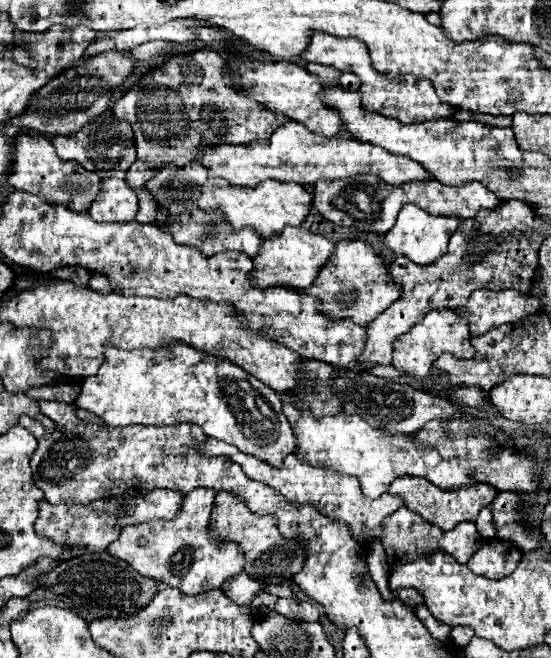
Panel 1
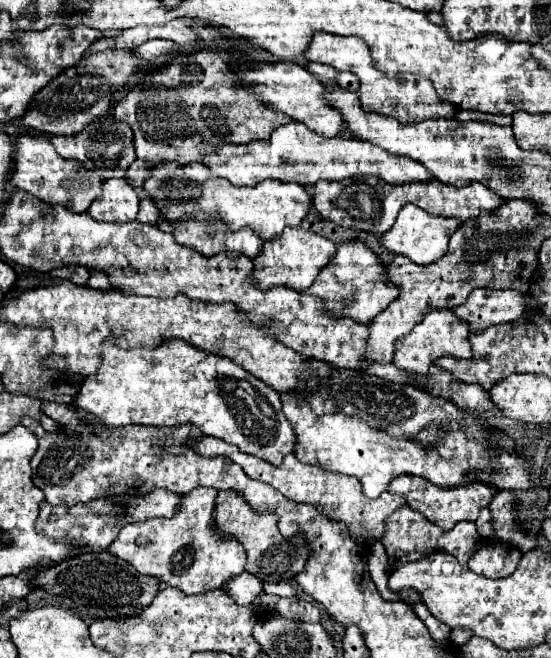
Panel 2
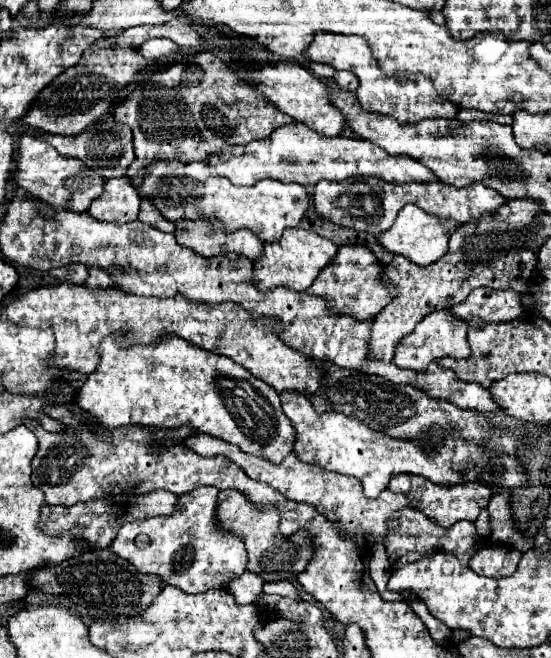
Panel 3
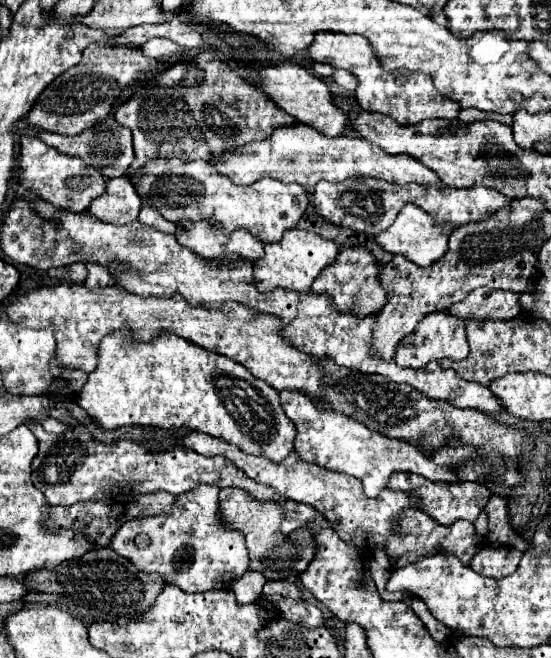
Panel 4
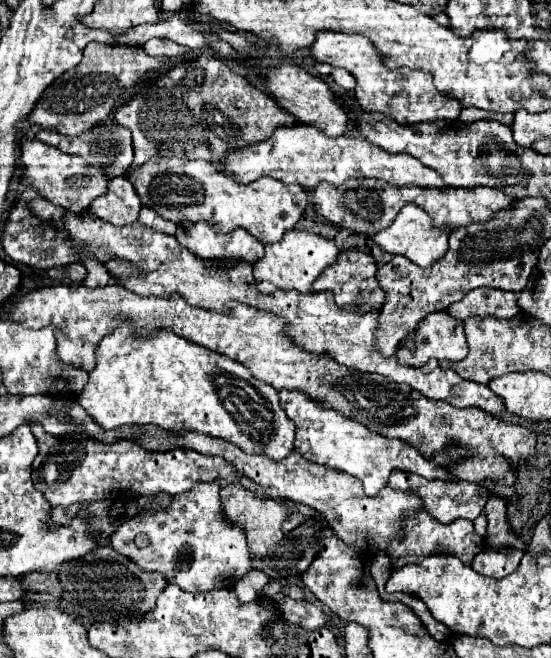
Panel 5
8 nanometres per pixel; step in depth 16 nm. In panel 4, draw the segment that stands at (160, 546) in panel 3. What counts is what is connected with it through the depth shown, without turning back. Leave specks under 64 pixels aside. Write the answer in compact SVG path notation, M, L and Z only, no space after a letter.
M200 484L180 494L170 514L148 516L122 524L110 548L130 560L140 572L156 572L166 584L176 584L184 592L208 592L226 588L232 580L248 572L248 550L240 532L228 530L218 516L218 486Z

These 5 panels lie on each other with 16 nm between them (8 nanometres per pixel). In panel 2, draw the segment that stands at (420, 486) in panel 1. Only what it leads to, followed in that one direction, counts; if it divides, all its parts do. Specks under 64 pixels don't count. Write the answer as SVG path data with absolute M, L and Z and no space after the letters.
M402 476L402 478L394 478L390 482L390 492L394 494L400 494L408 500L408 508L420 512L426 520L434 522L436 526L444 528L444 530L450 530L452 526L456 526L458 522L462 520L468 520L468 522L474 522L478 518L478 512L482 508L486 508L492 498L494 498L494 488L488 486L488 484L468 484L468 486L460 486L460 488L438 488L434 486L432 482L424 480L424 478L416 478L416 486L412 482L412 476Z

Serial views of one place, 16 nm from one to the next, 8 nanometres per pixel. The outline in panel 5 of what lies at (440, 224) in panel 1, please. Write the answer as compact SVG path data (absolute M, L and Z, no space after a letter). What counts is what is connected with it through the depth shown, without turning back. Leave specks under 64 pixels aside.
M406 204L396 220L392 222L390 228L386 228L384 232L378 232L376 236L372 236L372 240L386 252L390 254L402 254L406 256L408 260L412 260L414 264L422 266L422 268L428 268L432 266L436 260L440 260L440 256L444 256L444 252L448 250L448 236L450 236L450 228L436 228L432 224L432 218L422 210L418 208L416 204Z

